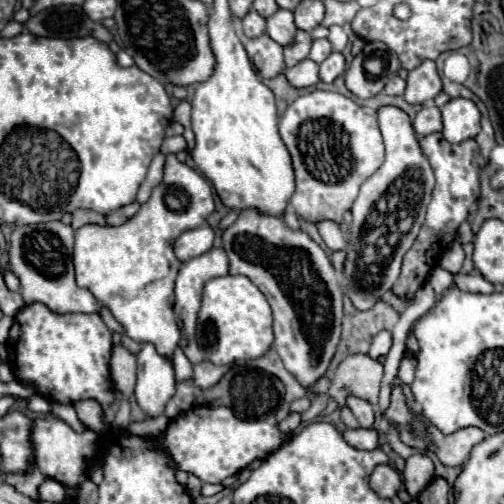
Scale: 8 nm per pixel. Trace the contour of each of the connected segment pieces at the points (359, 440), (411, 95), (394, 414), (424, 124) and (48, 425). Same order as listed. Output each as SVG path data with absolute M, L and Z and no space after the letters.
M378 422L372 426L372 428L356 428L356 430L350 430L346 428L342 432L344 440L348 440L348 444L352 444L354 448L360 448L360 450L374 450L378 446Z
M424 60L420 66L408 72L404 100L410 104L422 104L432 100L440 90L442 82L436 72L436 64L432 60Z
M400 384L392 386L392 392L390 392L390 406L388 410L384 412L384 418L394 426L394 430L398 432L400 440L410 446L410 448L418 448L418 450L430 450L438 456L438 460L444 464L444 466L462 466L468 458L468 452L486 438L486 434L480 430L480 428L460 428L456 430L454 434L442 434L436 426L432 426L422 414L414 414L410 408L408 408L408 402L406 402L406 396L404 396L404 390Z
M426 104L414 118L414 130L418 136L428 136L432 132L440 132L442 130L442 118L440 118L440 110L434 104Z
M50 418L50 420L34 420L32 434L30 434L32 446L34 446L34 462L38 464L40 472L48 478L58 480L70 490L76 490L86 480L86 462L96 454L98 436L94 436L92 430L86 430L84 434L76 434L64 420Z

